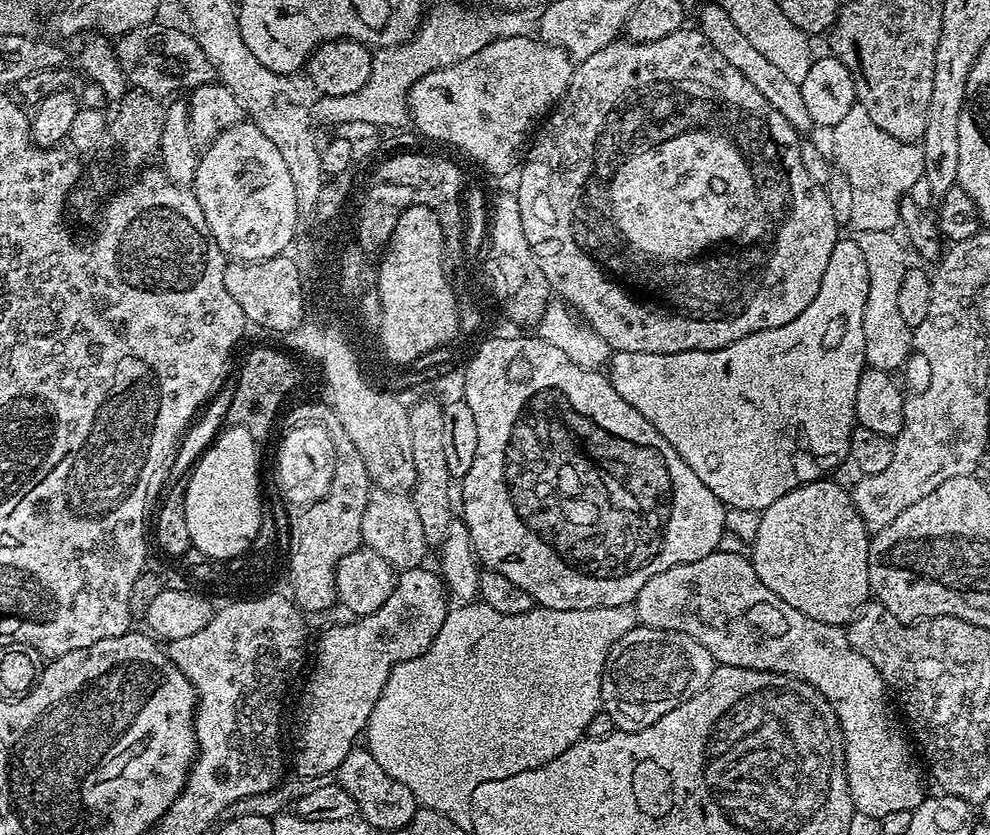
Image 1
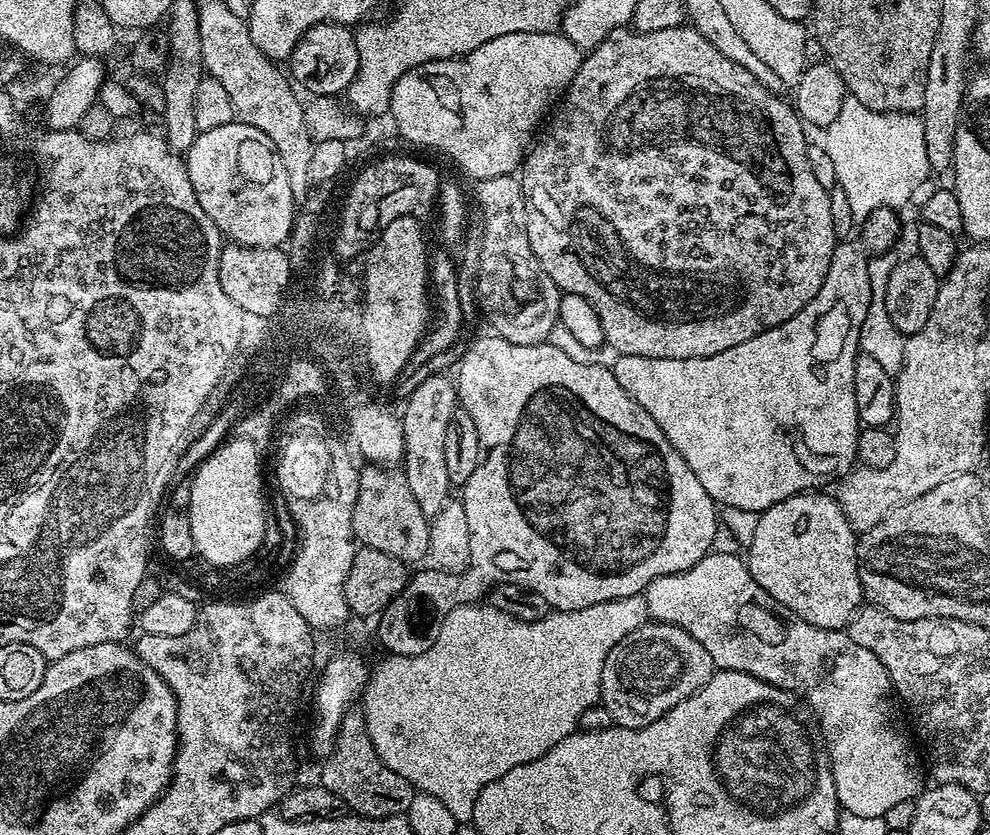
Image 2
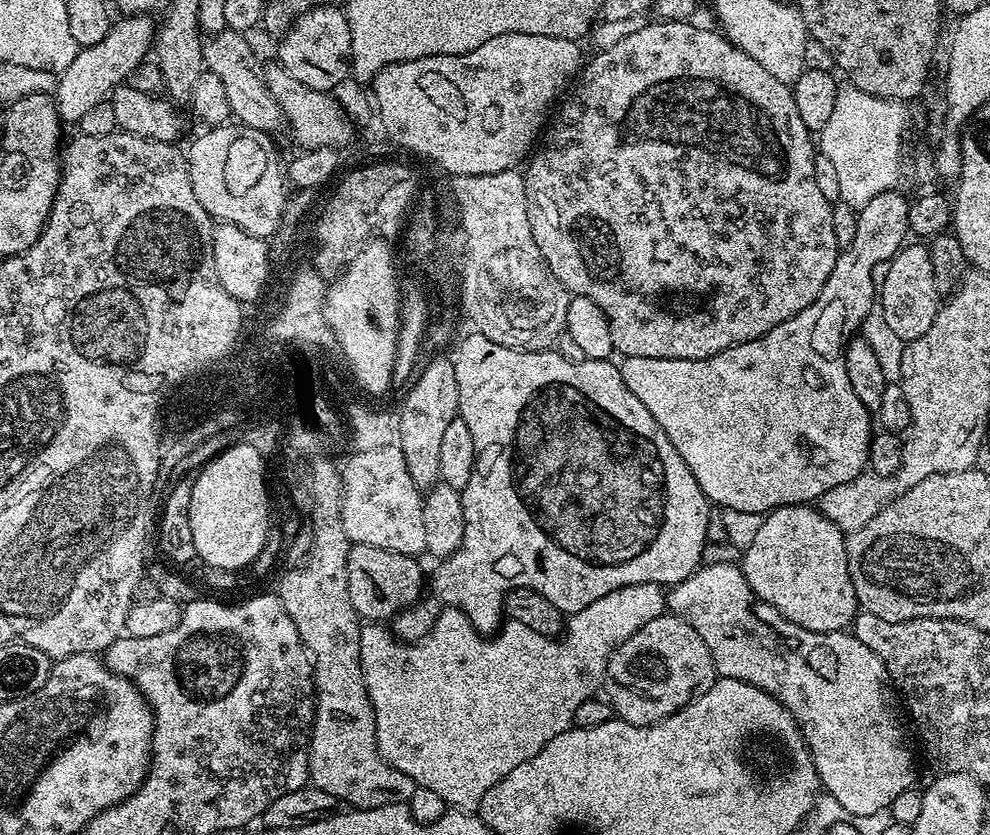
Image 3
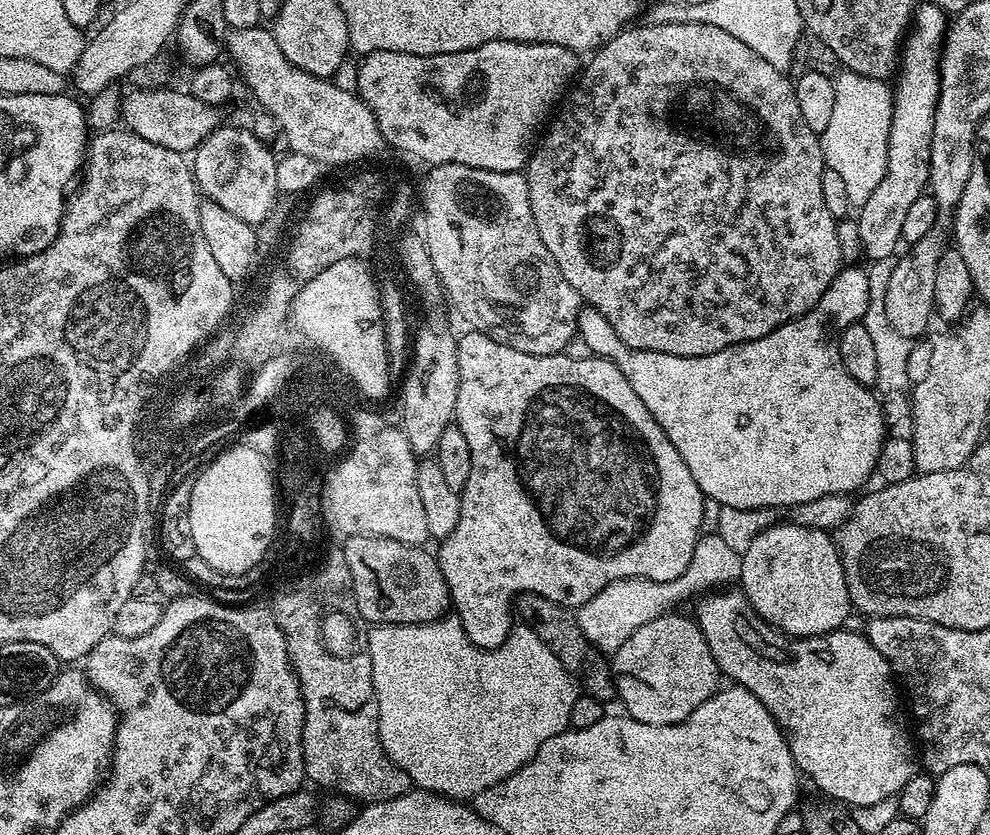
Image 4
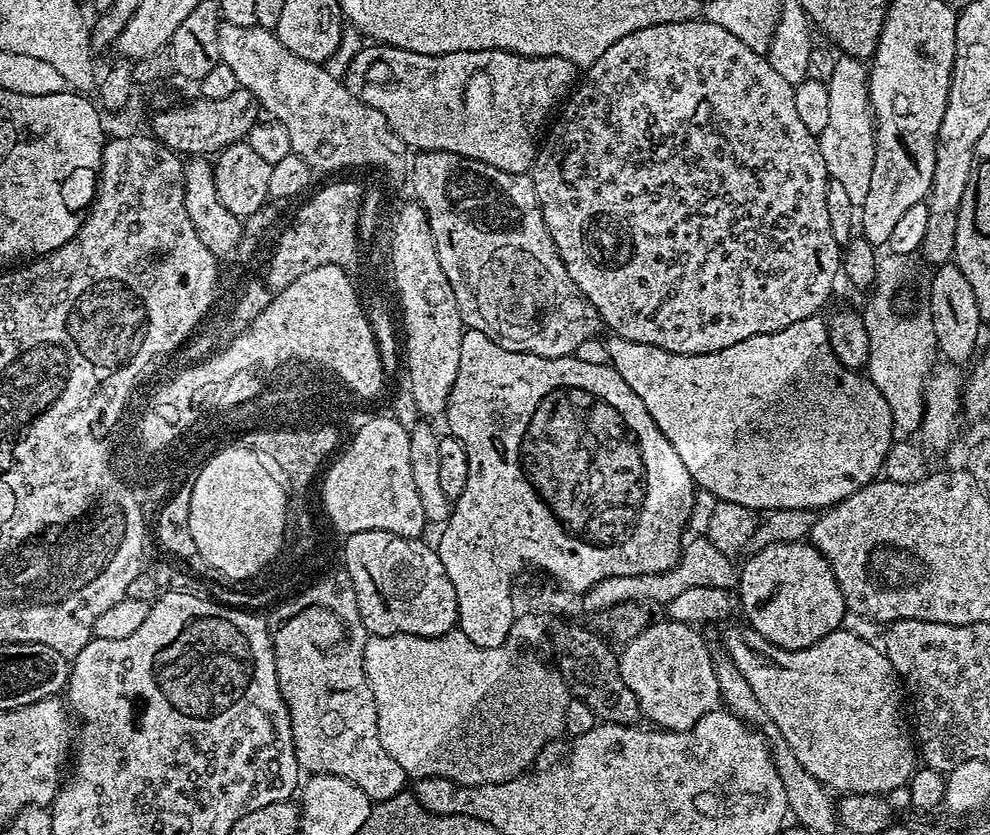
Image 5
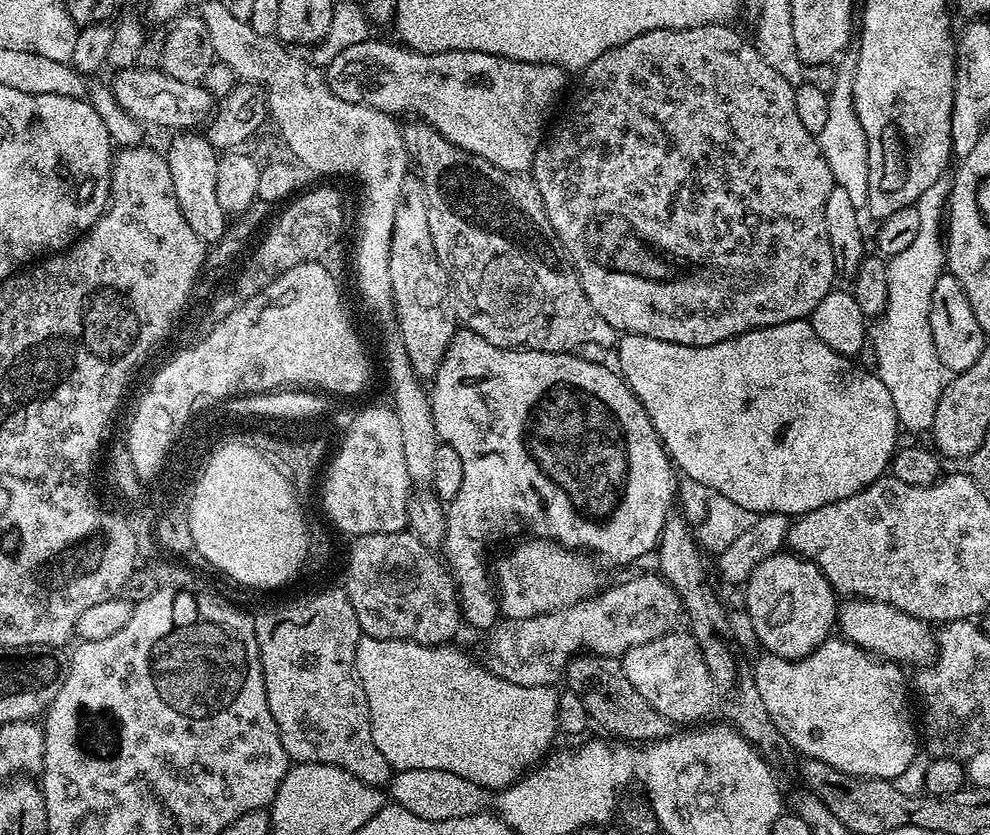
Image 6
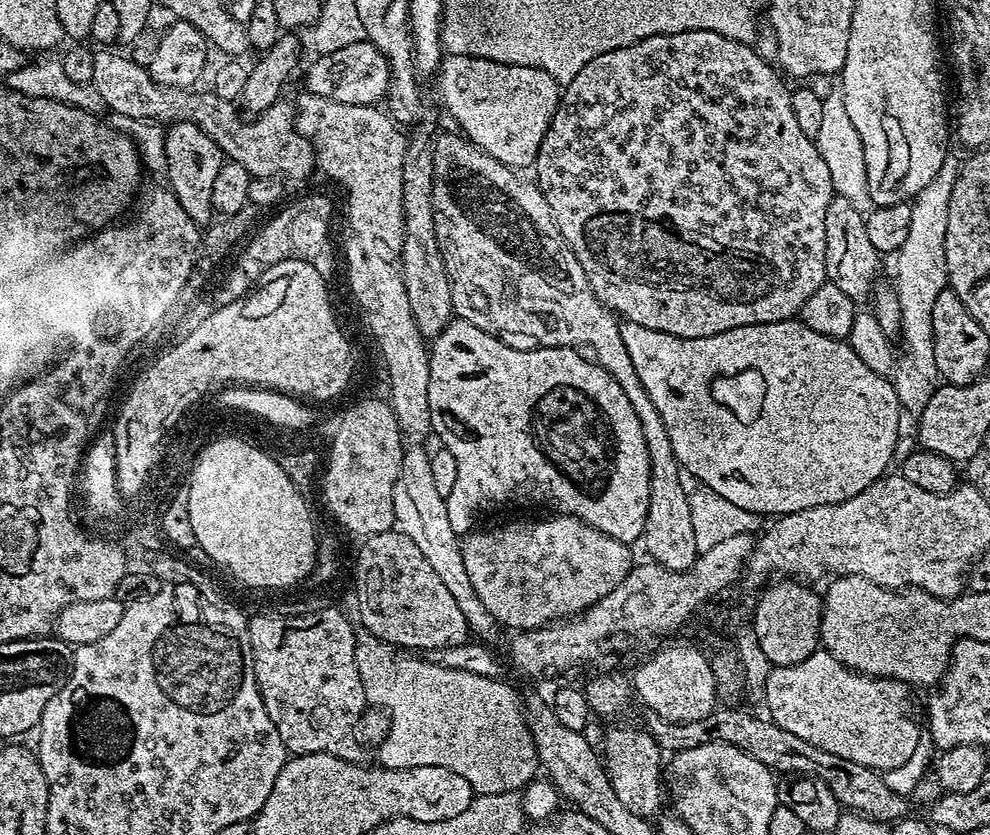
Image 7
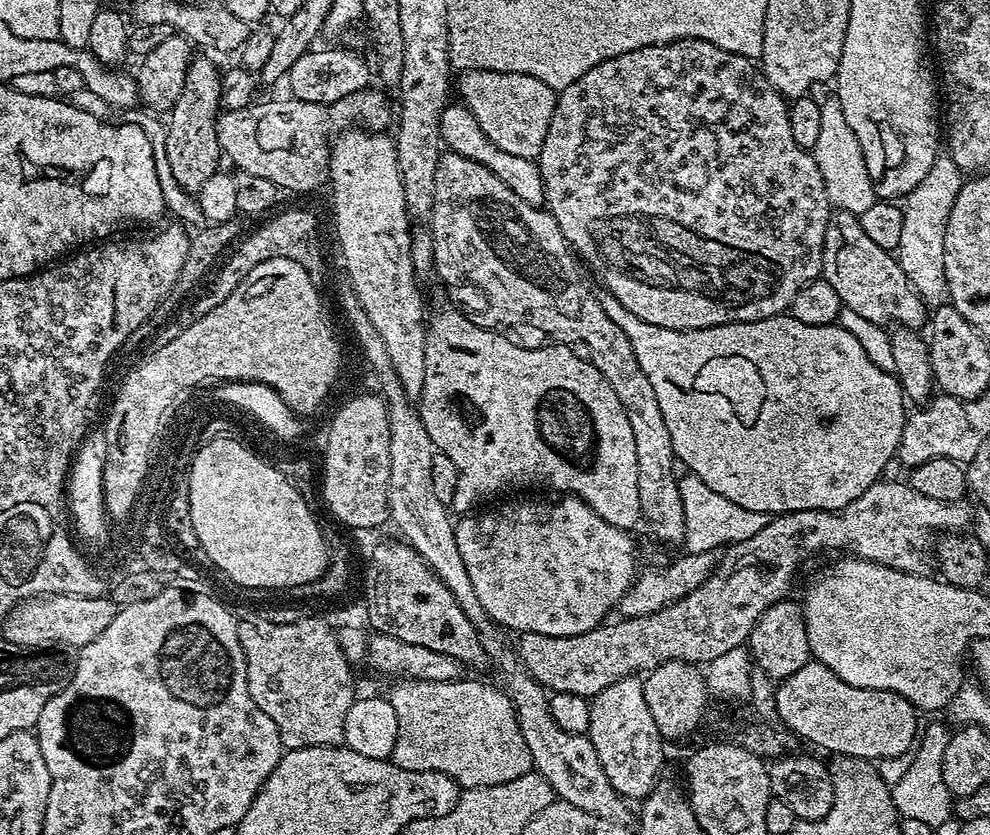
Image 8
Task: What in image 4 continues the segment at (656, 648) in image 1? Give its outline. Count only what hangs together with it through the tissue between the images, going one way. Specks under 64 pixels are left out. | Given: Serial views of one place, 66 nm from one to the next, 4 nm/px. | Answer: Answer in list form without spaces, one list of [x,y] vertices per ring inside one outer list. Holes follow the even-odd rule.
[[[676,615],[659,616],[654,618],[654,622],[646,622],[646,626],[638,626],[638,630],[634,630],[634,634],[630,634],[630,638],[626,638],[626,642],[622,642],[622,646],[611,657],[610,667],[616,696],[624,703],[623,711],[638,722],[654,726],[682,722],[690,714],[694,714],[694,710],[698,710],[702,702],[711,698],[721,683],[721,670],[714,662],[714,654],[710,654],[710,646],[699,624],[691,615]]]

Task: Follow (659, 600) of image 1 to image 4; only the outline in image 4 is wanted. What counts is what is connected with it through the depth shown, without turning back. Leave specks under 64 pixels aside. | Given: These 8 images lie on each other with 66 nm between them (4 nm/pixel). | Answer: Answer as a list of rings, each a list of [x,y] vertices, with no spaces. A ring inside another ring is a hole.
[[[716,590],[700,602],[694,619],[710,646],[710,654],[714,654],[714,662],[727,679],[732,679],[729,681],[750,690],[770,710],[787,736],[796,767],[803,775],[805,772],[826,795],[833,796],[833,801],[852,808],[874,806],[874,802],[899,797],[910,778],[906,778],[904,768],[902,732],[898,732],[892,720],[898,688],[891,665],[874,650],[867,635],[841,630],[827,632],[825,636],[786,636],[759,616],[740,590]]]

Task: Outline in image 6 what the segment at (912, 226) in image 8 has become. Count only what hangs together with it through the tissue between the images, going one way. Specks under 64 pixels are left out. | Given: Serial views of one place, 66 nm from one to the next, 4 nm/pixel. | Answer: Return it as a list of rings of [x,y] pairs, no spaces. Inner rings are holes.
[[[941,178],[917,198],[915,208],[918,210],[918,234],[911,240],[910,246],[902,250],[902,254],[891,257],[887,261],[889,278],[889,300],[885,312],[871,325],[871,339],[876,339],[876,365],[874,371],[882,386],[890,390],[890,398],[894,401],[894,414],[897,425],[908,432],[927,433],[934,422],[934,414],[938,410],[938,398],[942,398],[942,390],[946,383],[946,370],[938,358],[938,350],[934,350],[934,334],[930,334],[930,298],[934,294],[934,286],[938,278],[946,272],[946,248],[936,237],[936,223],[941,223],[948,195],[952,192],[952,181]]]

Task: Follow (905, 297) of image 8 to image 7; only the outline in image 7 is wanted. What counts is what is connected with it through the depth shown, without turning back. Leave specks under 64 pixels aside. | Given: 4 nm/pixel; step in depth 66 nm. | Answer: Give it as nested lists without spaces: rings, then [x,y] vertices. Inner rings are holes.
[[[835,195],[827,207],[825,217],[827,283],[838,286],[857,302],[867,301],[878,281],[881,253],[867,237],[865,215],[856,210],[846,198]]]

